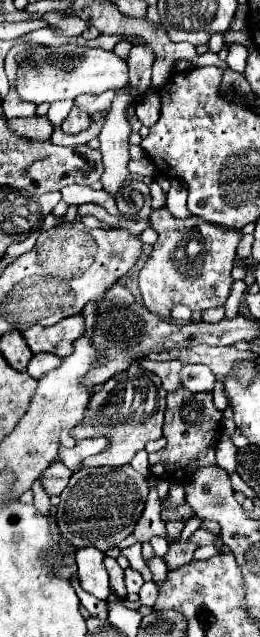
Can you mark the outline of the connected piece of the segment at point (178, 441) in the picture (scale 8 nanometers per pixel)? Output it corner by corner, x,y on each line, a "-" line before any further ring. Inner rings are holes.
178,389
166,395
164,437
168,445
150,455
150,473
170,483
188,483
204,465
216,465
216,443
222,433
222,413
212,403
212,393
186,393

